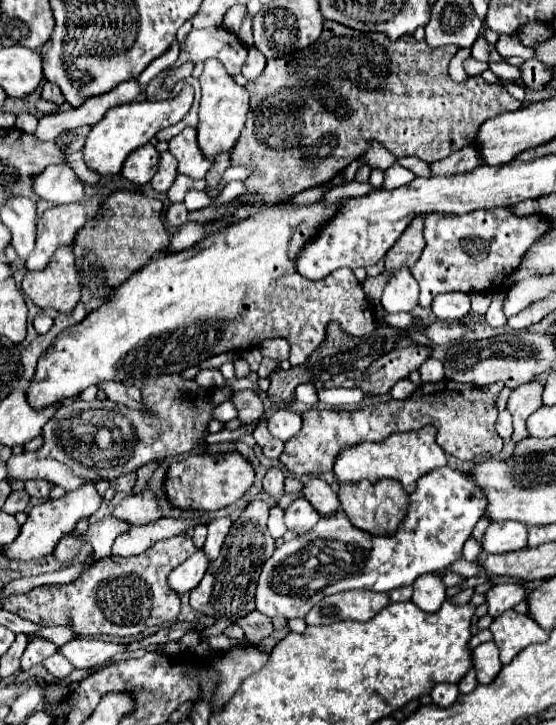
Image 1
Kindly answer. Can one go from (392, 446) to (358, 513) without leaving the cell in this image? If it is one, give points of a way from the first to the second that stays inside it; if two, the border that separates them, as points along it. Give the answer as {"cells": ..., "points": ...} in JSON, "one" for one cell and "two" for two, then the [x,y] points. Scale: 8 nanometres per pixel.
{"cells":"two","points":[[337,485],[359,484],[364,480],[375,484],[381,479],[389,478],[401,482],[409,494]]}

